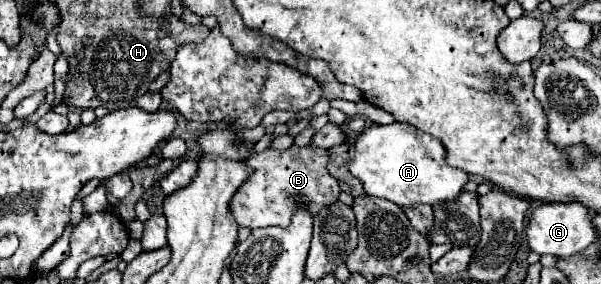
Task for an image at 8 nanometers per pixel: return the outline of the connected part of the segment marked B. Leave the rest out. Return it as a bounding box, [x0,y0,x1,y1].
[229,145,341,229]

